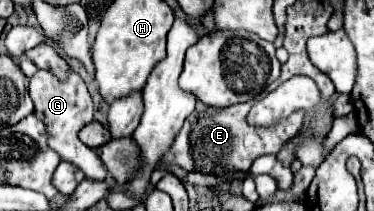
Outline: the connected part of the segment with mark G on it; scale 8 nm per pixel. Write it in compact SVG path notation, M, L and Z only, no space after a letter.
M38 70L32 78L30 78L30 98L34 102L34 114L46 124L46 132L48 132L48 144L52 150L58 152L58 156L62 160L68 160L72 164L76 164L86 178L94 178L94 180L104 180L106 178L106 168L102 166L102 160L98 158L96 150L88 148L86 144L80 142L78 132L92 122L92 98L86 90L84 80L70 70L66 80L58 80L52 72L48 70Z

